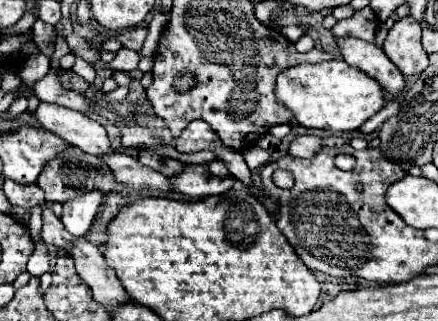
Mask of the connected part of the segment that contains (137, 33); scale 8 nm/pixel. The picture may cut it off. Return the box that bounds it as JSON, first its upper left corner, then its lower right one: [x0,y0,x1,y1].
[117,27,148,52]

